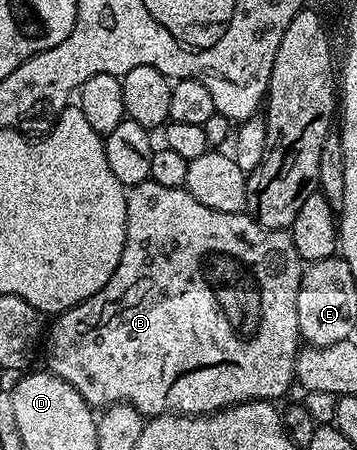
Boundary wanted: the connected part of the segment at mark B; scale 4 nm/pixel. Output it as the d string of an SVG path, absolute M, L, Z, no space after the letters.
M149 179L139 184L133 185L126 194L126 241L124 242L124 250L120 254L120 262L116 266L116 270L112 274L112 278L108 278L106 285L98 291L92 298L88 298L83 304L77 304L76 307L68 309L66 312L57 313L54 325L52 323L48 328L48 338L45 341L46 360L49 371L54 375L64 378L64 382L69 384L86 399L95 409L101 410L111 404L131 404L137 412L141 412L143 417L164 416L167 414L181 414L184 416L208 416L211 412L221 412L224 408L231 408L234 404L243 404L246 400L269 400L278 402L278 399L289 390L295 387L296 377L294 374L294 361L298 358L300 351L300 337L298 334L298 315L296 314L296 294L300 290L300 282L302 281L302 269L304 262L300 258L300 254L294 245L294 239L290 237L289 231L281 228L265 228L254 221L253 216L240 212L221 212L220 210L208 210L208 206L200 206L200 202L196 202L196 198L192 198L192 194L187 192L185 187L173 188L172 186L160 186L160 182Z

